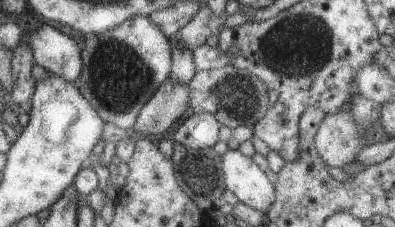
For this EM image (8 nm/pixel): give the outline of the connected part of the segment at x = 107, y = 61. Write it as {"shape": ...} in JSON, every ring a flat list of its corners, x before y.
{"shape":[[135,16,118,28,93,36,84,50,84,70,77,80,78,88,98,109,104,122,133,131,141,110,171,78,173,44,150,16]]}

